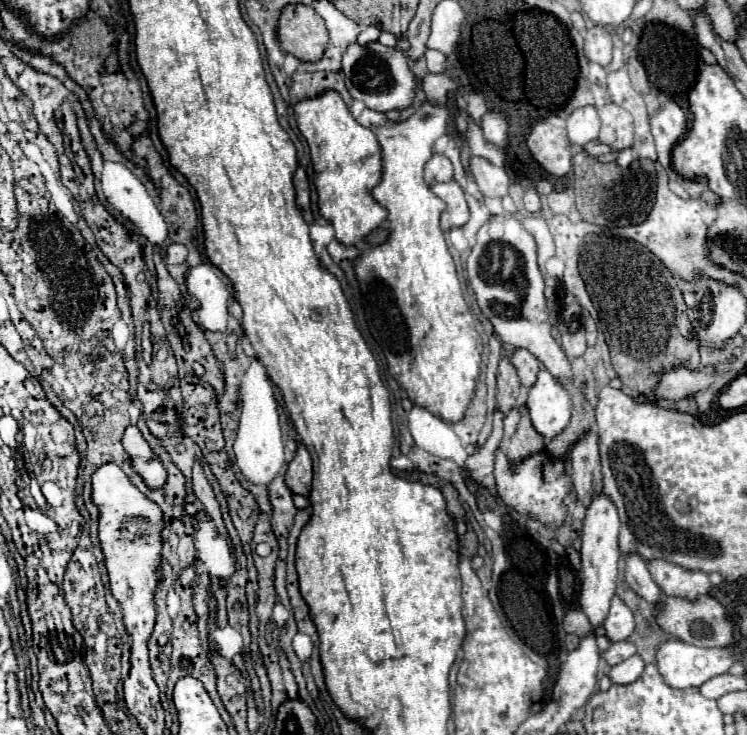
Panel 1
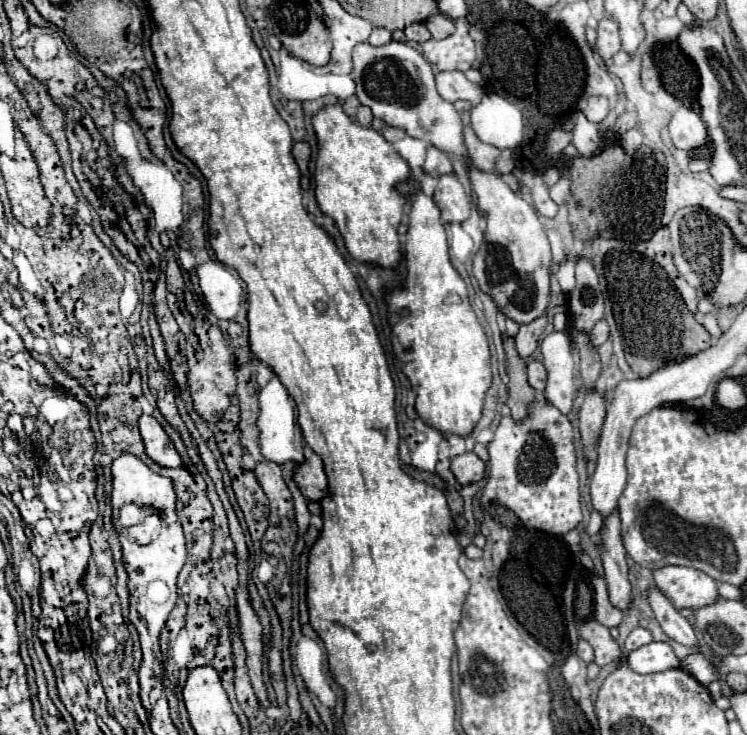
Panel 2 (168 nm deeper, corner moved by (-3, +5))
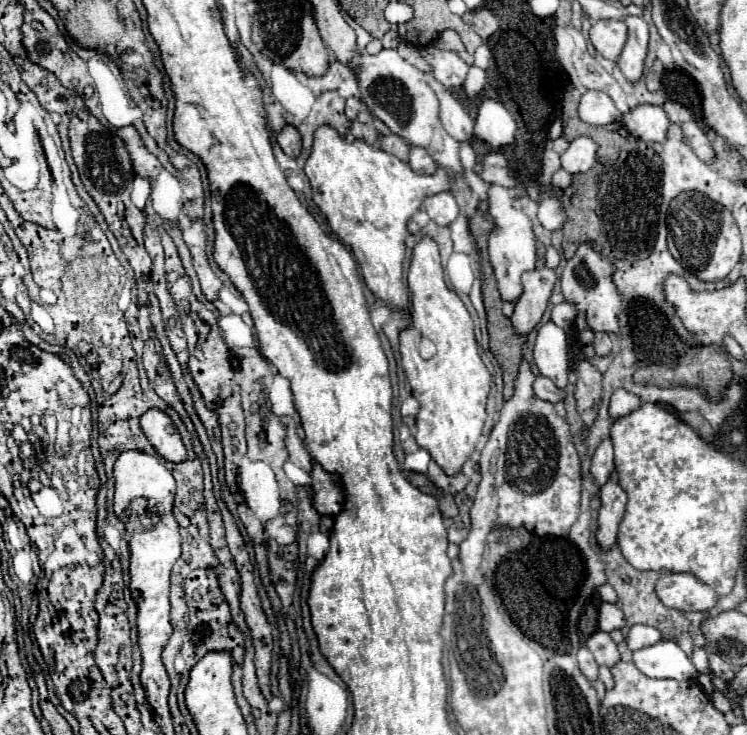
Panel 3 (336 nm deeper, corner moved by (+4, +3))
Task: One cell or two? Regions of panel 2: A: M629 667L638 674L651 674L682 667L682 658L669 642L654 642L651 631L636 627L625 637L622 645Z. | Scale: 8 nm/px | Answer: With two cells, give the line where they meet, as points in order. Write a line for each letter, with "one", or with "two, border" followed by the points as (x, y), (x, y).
A: two, border (653, 642), (648, 642), (626, 653)

